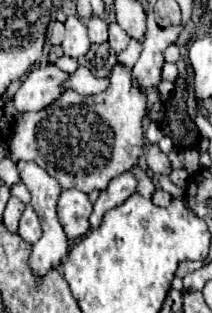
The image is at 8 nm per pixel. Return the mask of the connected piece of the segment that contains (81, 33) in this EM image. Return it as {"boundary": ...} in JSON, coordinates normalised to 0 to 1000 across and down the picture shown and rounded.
{"boundary":[[[321,54],[302,80],[311,80],[311,112],[292,131],[302,169],[349,188],[387,188],[425,157],[406,80],[368,54]]]}

